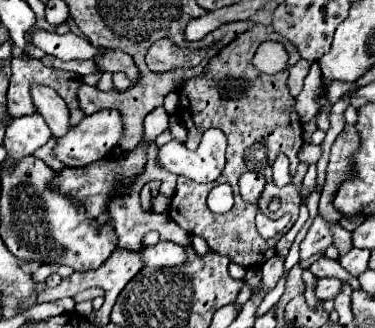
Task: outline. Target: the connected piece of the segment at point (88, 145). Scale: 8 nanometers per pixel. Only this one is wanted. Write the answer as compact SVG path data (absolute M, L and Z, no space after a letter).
M101 110L85 116L57 140L55 156L71 168L103 160L121 140L121 112Z

